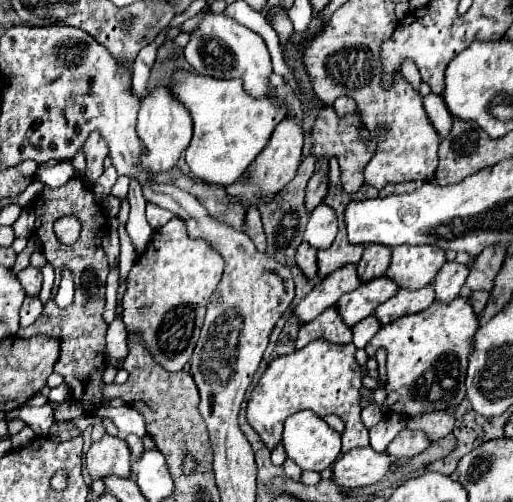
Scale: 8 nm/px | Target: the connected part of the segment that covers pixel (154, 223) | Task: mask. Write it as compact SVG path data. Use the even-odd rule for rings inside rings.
M147 204L147 222L151 224L151 228L161 228L165 226L169 220L173 218L173 212L159 208L155 204Z

